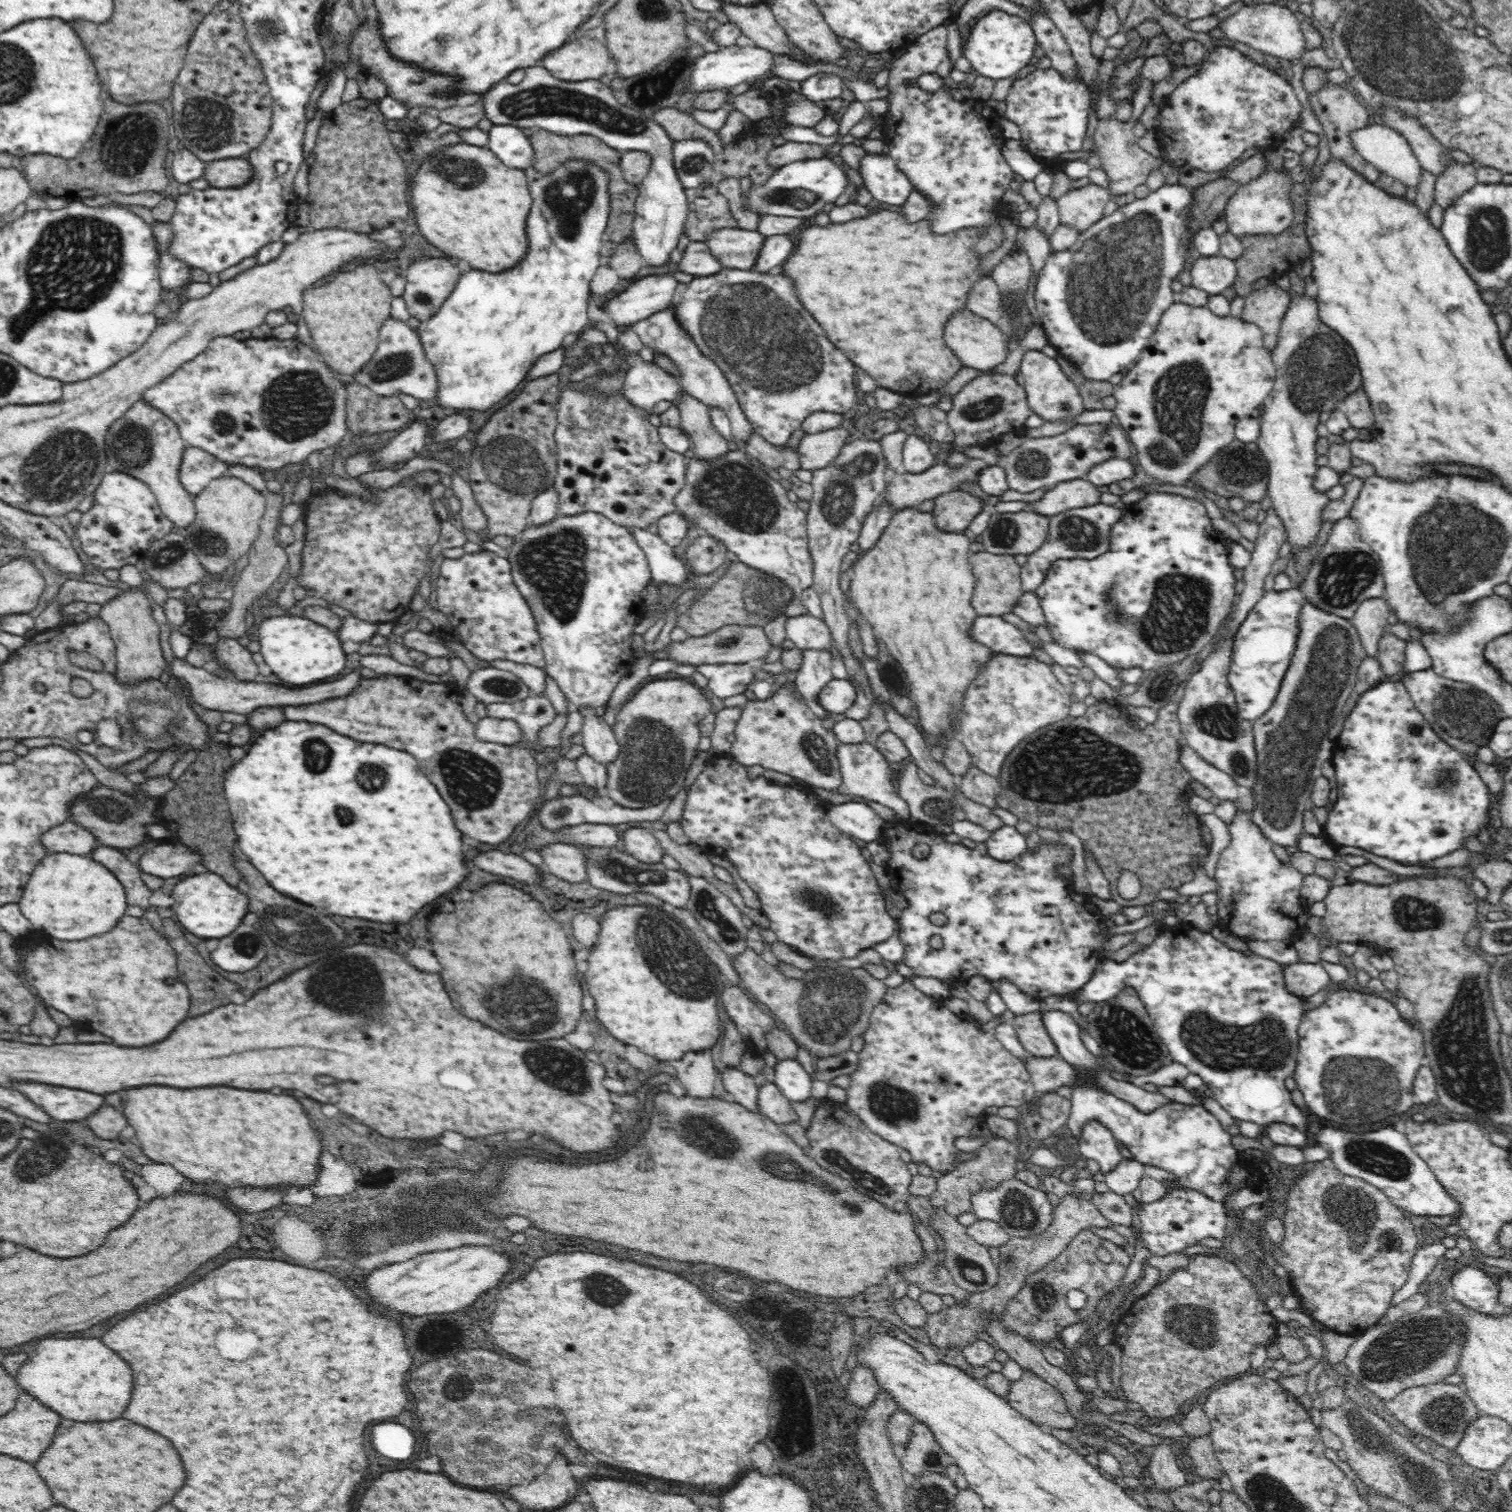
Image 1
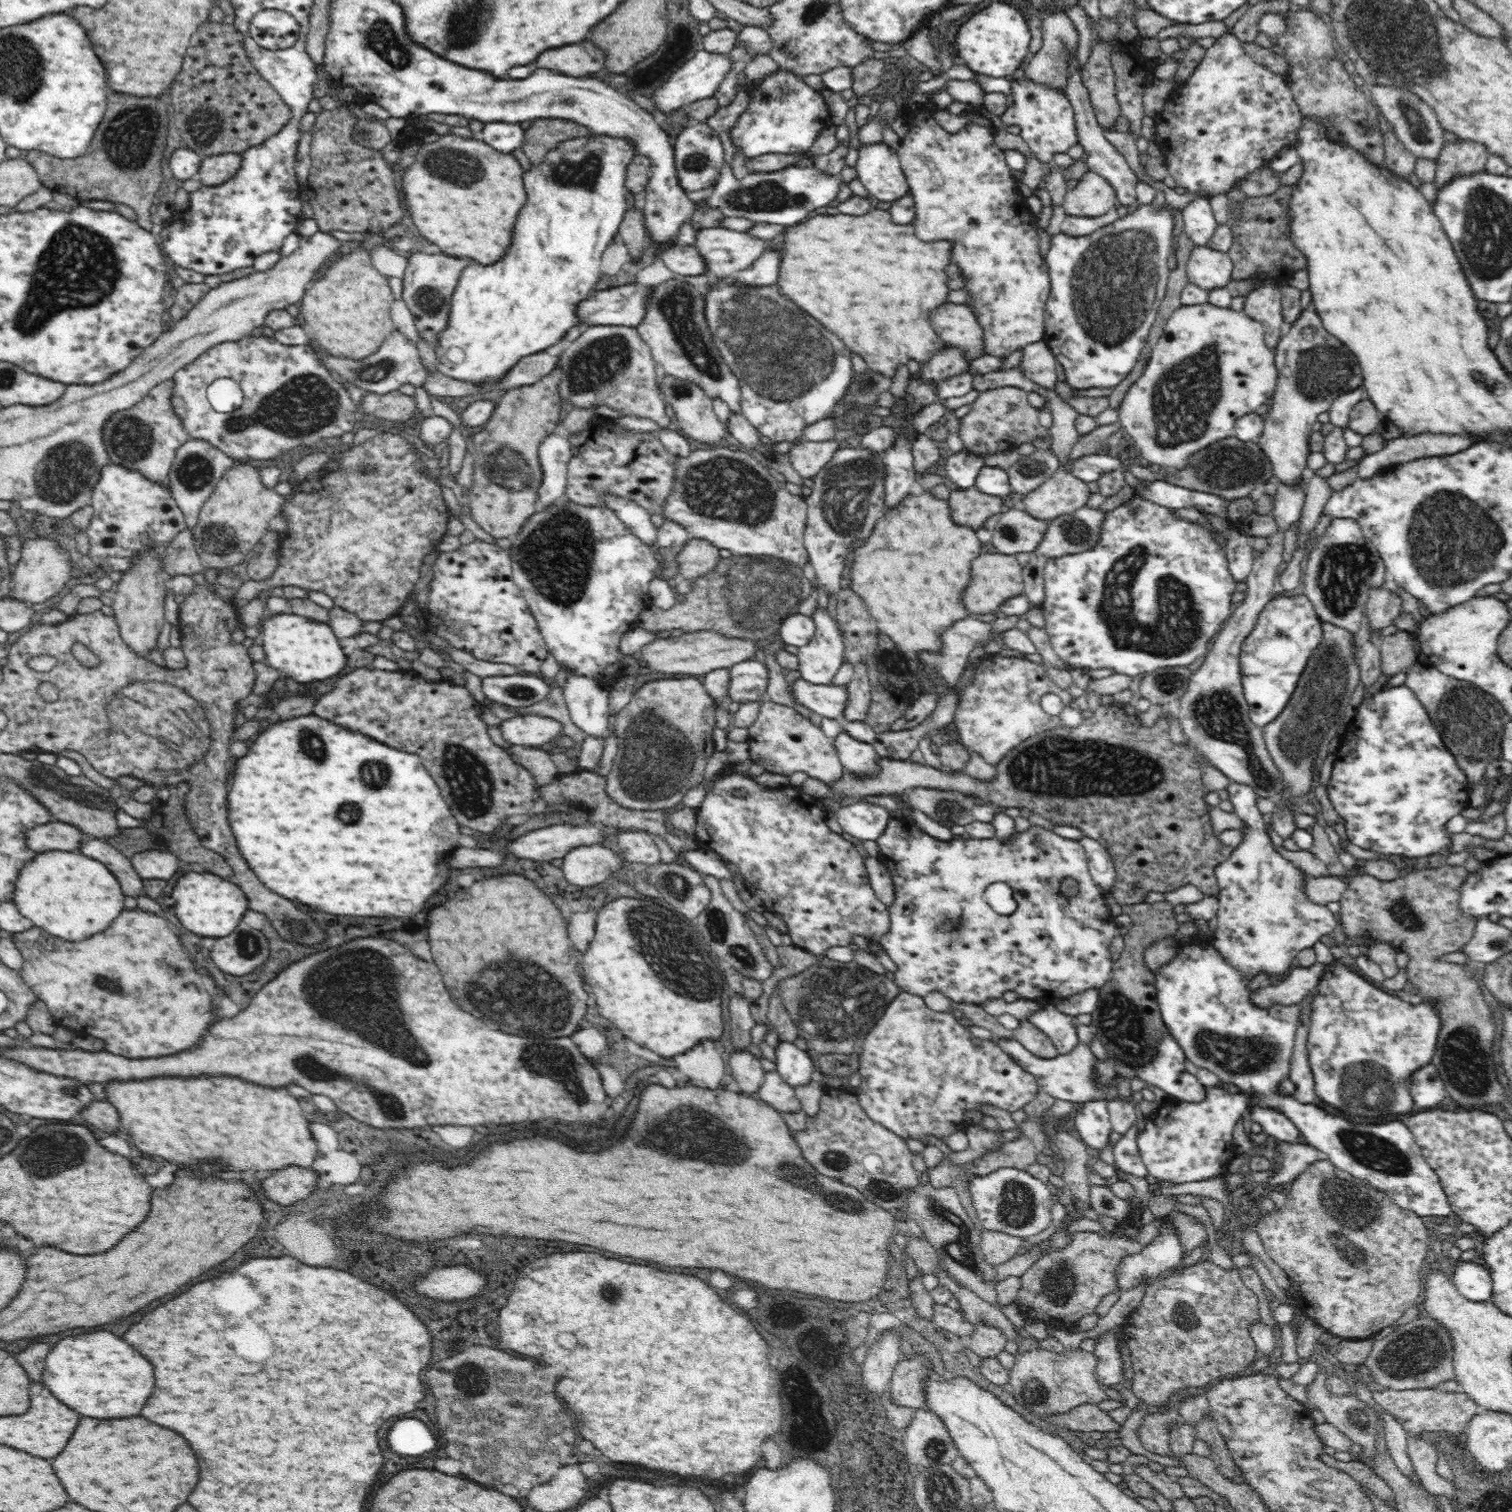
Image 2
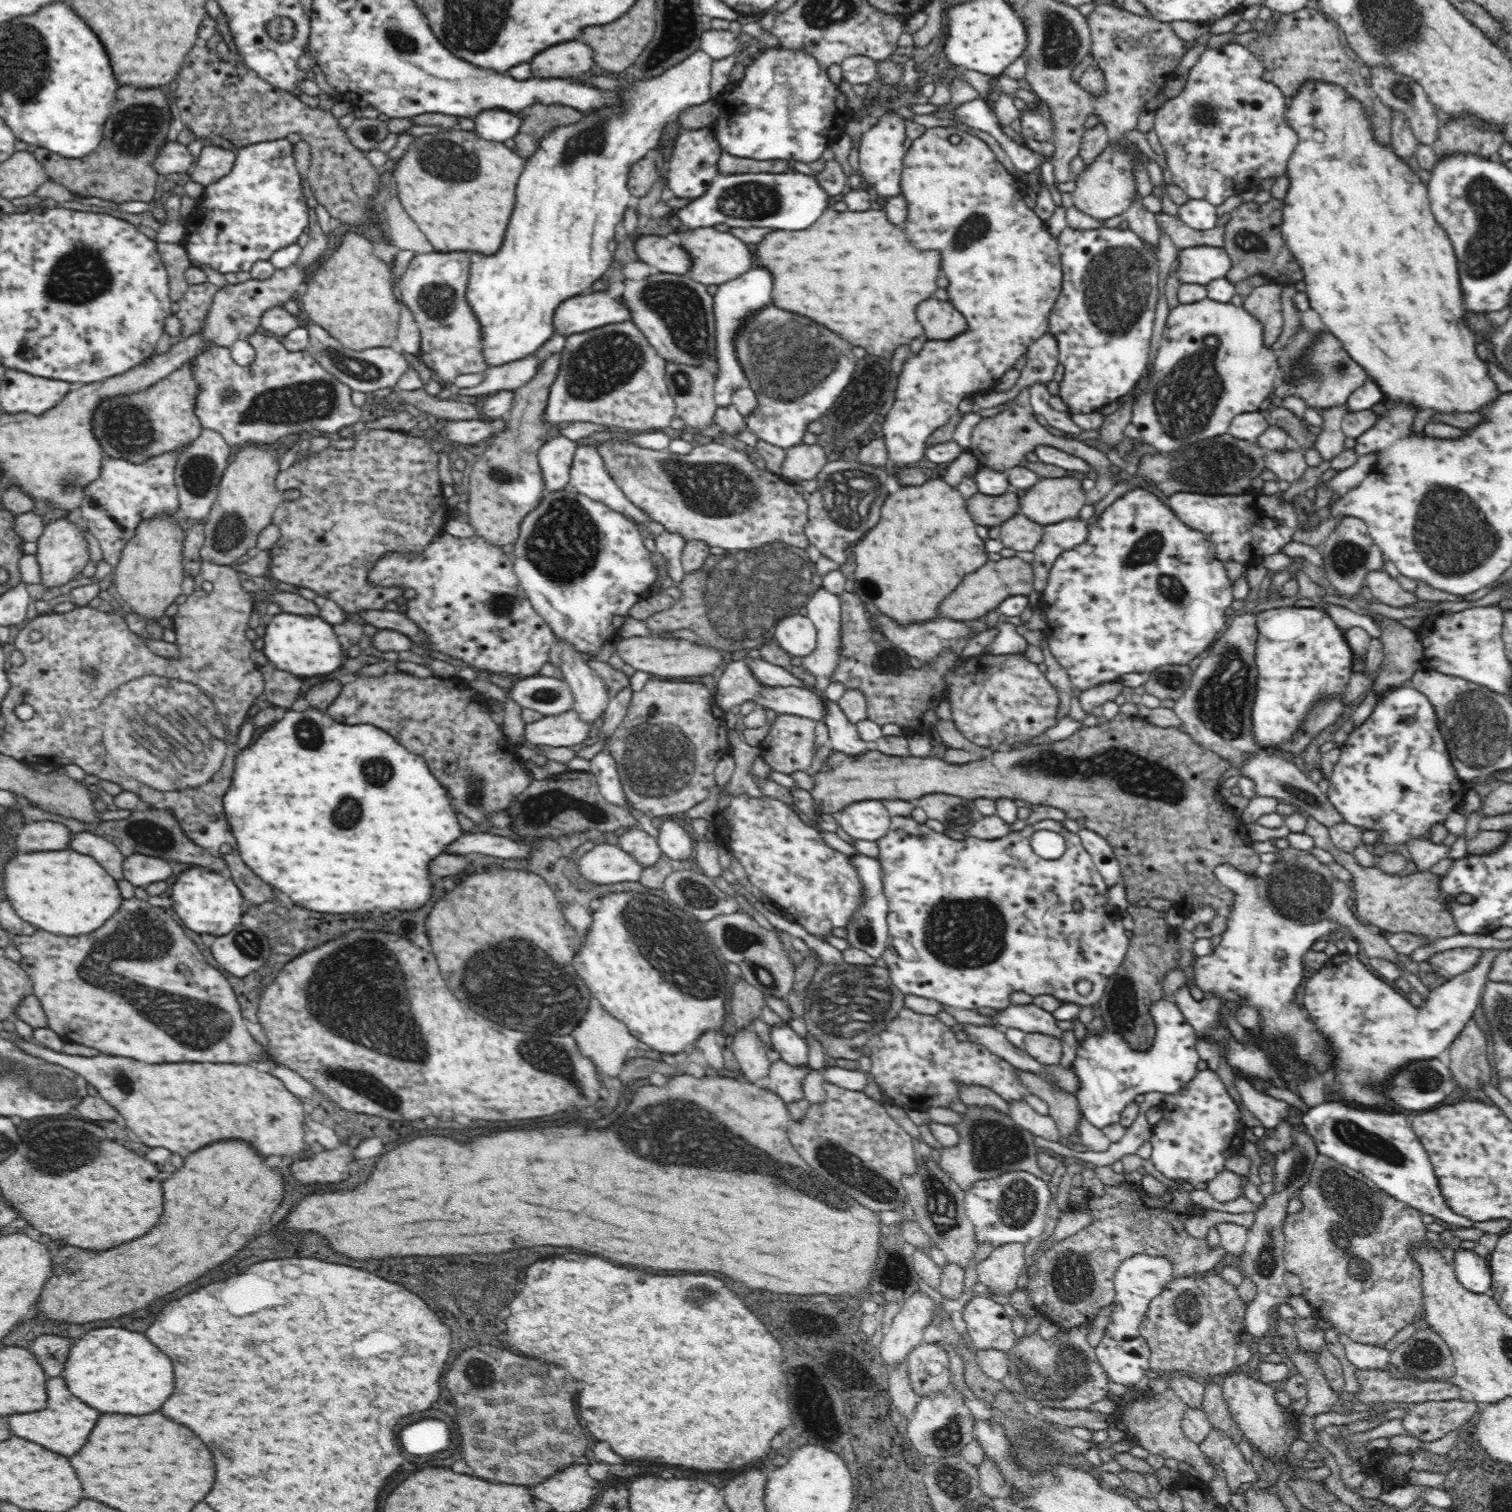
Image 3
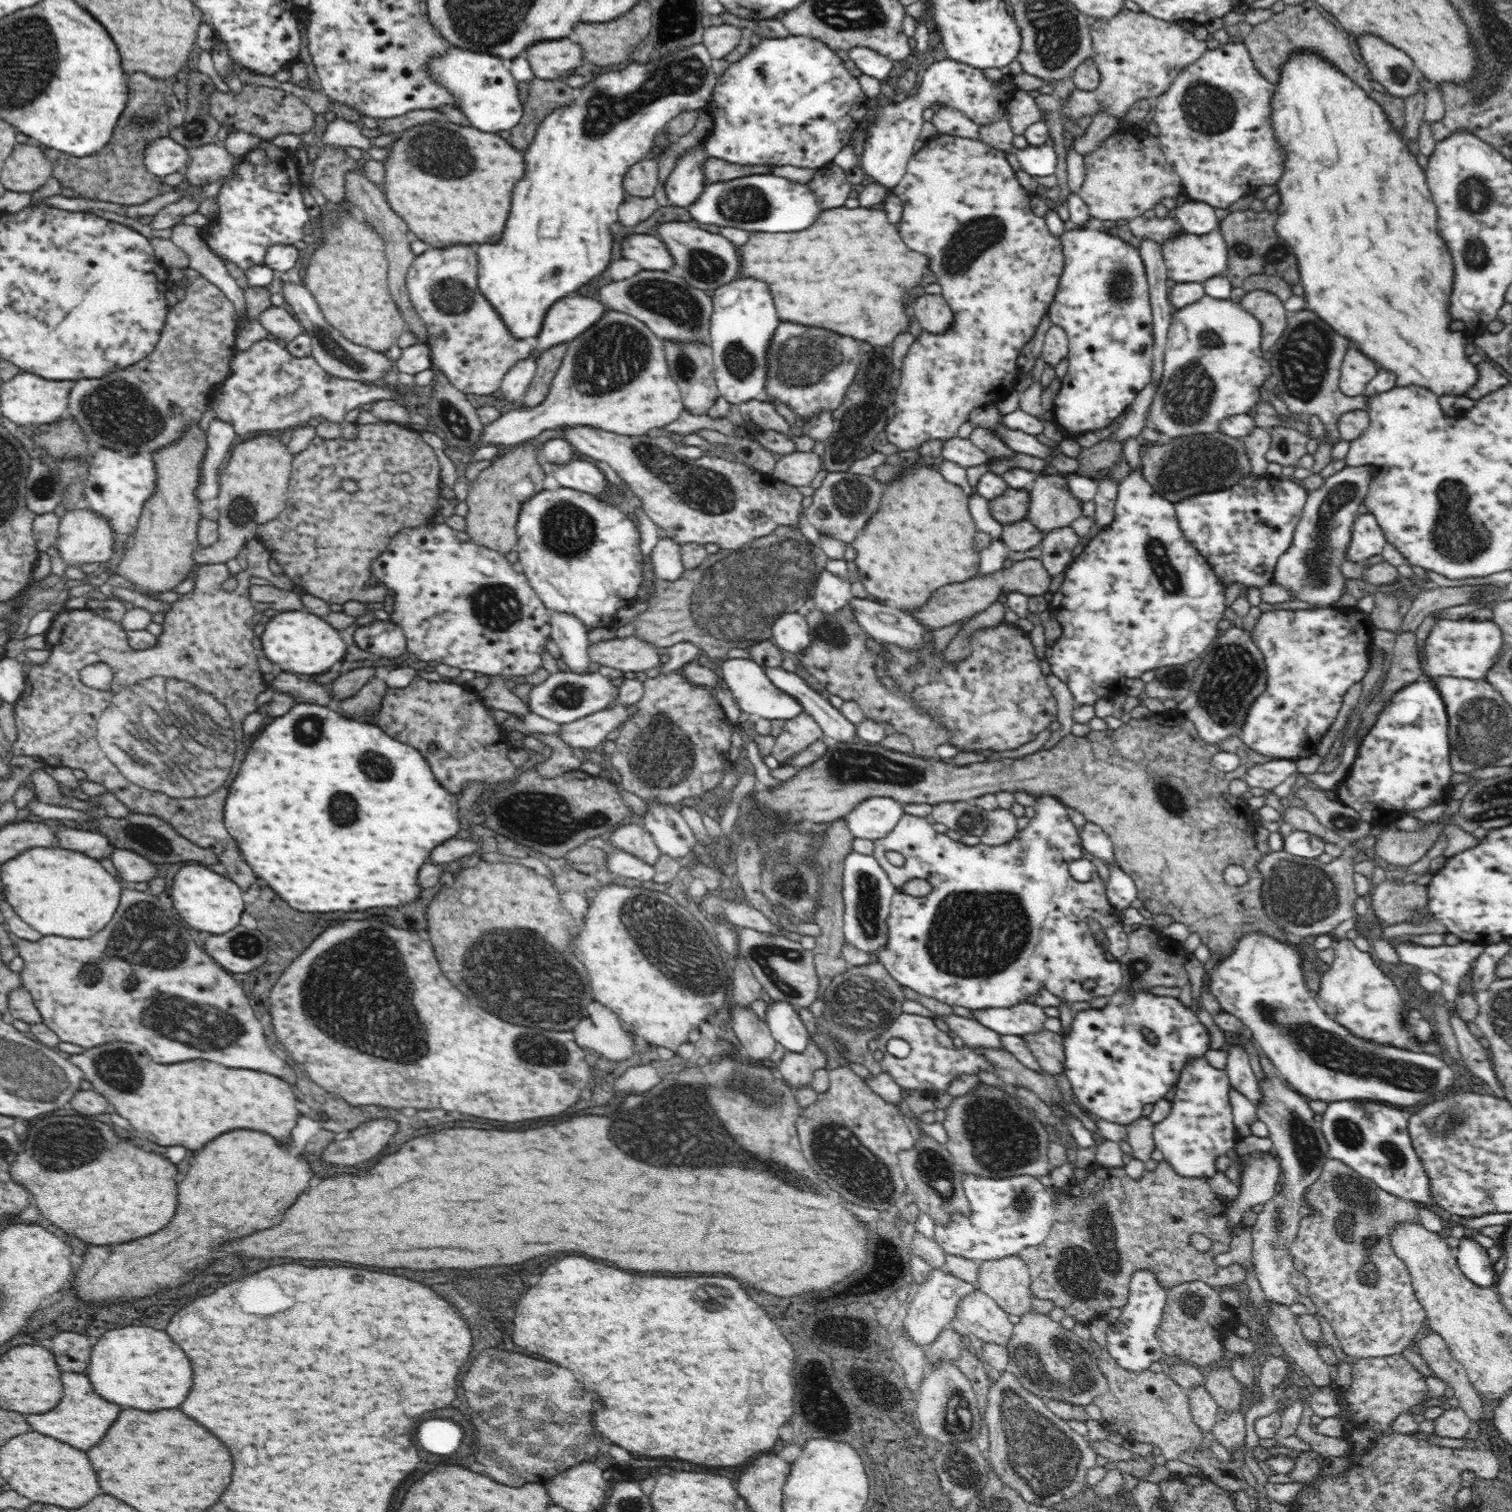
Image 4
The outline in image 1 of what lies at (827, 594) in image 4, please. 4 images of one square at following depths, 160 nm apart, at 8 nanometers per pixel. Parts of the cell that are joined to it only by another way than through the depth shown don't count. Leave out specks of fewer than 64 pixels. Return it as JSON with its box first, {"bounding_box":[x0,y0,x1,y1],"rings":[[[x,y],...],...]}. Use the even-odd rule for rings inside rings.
{"bounding_box":[795,650,833,719],"rings":[[[829,650],[802,651],[801,668],[796,671],[795,686],[812,713],[824,719],[832,712],[822,708],[820,692],[833,680],[832,654]]]}

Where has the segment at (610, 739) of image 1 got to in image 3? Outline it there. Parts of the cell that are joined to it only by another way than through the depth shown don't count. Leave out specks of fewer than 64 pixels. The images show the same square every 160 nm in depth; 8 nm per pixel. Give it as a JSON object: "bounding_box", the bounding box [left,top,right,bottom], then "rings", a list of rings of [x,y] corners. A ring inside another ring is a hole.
{"bounding_box":[556,643,611,726],"rings":[[[565,643],[556,646],[561,650],[560,670],[572,690],[572,710],[592,726],[608,706],[611,697],[607,686],[578,650]]]}

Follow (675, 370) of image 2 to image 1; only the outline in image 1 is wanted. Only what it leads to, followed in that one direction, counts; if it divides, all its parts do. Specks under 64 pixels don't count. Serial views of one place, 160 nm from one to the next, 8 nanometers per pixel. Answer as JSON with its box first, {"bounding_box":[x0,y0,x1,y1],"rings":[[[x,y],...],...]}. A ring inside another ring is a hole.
{"bounding_box":[631,304,754,441],"rings":[[[673,304],[636,322],[636,324],[631,325],[631,329],[638,334],[644,345],[652,348],[657,354],[665,354],[665,357],[669,358],[674,366],[677,366],[677,371],[680,374],[677,379],[684,391],[709,407],[718,408],[726,413],[730,419],[734,440],[749,441],[754,432],[753,426],[748,422],[744,411],[741,409],[726,375],[722,373],[718,365],[714,364],[714,361],[710,360],[710,357],[700,352],[698,345],[694,344],[694,341],[684,333],[683,326],[678,324],[674,318]]]}

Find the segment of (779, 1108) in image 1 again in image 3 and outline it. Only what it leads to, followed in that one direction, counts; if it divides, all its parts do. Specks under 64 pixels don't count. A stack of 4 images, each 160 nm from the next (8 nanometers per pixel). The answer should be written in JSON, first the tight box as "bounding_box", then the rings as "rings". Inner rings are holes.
{"bounding_box":[763,1059,811,1103],"rings":[[[782,1059],[771,1063],[769,1068],[769,1076],[763,1085],[766,1089],[774,1091],[776,1095],[782,1097],[784,1103],[804,1099],[804,1091],[802,1091],[802,1080],[806,1078],[811,1068],[808,1064],[802,1066],[792,1066]]]}

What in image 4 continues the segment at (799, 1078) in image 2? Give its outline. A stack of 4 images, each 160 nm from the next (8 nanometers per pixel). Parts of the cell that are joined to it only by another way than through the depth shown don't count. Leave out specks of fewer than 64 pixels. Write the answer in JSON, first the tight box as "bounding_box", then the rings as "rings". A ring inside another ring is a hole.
{"bounding_box":[766,1000,811,1053],"rings":[[[773,1000],[767,1006],[766,1023],[776,1043],[782,1044],[787,1051],[801,1053],[806,1050],[811,1036],[798,1014],[794,1005]]]}

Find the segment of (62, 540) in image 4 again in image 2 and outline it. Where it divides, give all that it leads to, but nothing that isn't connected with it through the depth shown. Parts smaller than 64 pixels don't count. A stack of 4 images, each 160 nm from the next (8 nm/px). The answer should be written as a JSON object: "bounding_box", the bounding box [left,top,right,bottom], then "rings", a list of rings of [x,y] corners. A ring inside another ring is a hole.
{"bounding_box":[8,538,73,606],"rings":[[[30,538],[23,543],[24,548],[22,548],[22,560],[18,562],[18,566],[14,570],[14,574],[11,577],[10,593],[8,598],[12,596],[15,601],[18,602],[34,602],[34,605],[43,606],[44,600],[49,600],[60,593],[60,590],[64,588],[64,585],[68,580],[73,578],[73,562],[71,562],[71,557],[68,553],[64,552],[60,548],[59,542],[52,540],[52,538]]]}

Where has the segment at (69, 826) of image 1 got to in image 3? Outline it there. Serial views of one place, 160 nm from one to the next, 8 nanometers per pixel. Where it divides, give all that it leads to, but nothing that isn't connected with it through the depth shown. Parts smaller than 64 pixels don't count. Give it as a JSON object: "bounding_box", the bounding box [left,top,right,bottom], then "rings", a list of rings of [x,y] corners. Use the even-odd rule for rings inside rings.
{"bounding_box":[18,820,71,852],"rings":[[[43,820],[26,823],[18,830],[18,852],[36,852],[36,850],[64,850],[70,842],[71,830],[61,823]]]}

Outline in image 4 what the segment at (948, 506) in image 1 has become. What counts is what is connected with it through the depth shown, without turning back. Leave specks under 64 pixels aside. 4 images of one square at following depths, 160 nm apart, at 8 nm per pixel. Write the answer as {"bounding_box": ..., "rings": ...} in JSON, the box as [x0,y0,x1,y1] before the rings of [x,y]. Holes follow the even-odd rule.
{"bounding_box":[988,487,1030,525],"rings":[[[1008,487],[1002,496],[988,500],[992,517],[1003,525],[1018,522],[1027,518],[1030,493],[1027,489]]]}

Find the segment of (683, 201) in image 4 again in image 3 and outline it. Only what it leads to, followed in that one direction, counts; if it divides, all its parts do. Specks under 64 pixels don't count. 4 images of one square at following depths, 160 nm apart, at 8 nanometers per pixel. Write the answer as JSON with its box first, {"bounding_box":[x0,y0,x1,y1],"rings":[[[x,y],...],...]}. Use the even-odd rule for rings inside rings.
{"bounding_box":[666,126,723,199],"rings":[[[712,126],[699,130],[682,129],[676,138],[672,157],[669,160],[669,170],[666,173],[666,189],[676,198],[696,199],[703,196],[710,188],[714,177],[719,174],[717,162],[723,153],[717,135]]]}

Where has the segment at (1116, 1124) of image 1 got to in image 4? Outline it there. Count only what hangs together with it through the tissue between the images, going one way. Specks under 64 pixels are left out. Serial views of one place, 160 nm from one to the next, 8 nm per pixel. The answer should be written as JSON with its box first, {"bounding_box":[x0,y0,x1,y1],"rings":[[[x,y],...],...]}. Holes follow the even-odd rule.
{"bounding_box":[972,1003,1240,1177],"rings":[[[1018,1003],[1010,1008],[990,1008],[972,1011],[973,1020],[998,1035],[1016,1034],[1023,1037],[1044,1030],[1046,1014],[1035,1003]],[[1198,1058],[1186,1065],[1178,1080],[1177,1091],[1171,1102],[1170,1114],[1153,1126],[1156,1149],[1164,1155],[1164,1161],[1183,1177],[1206,1177],[1216,1174],[1216,1158],[1226,1156],[1228,1150],[1235,1149],[1240,1140],[1233,1123],[1231,1102],[1228,1102],[1228,1088],[1231,1088],[1229,1077],[1224,1069],[1210,1066],[1206,1058]]]}

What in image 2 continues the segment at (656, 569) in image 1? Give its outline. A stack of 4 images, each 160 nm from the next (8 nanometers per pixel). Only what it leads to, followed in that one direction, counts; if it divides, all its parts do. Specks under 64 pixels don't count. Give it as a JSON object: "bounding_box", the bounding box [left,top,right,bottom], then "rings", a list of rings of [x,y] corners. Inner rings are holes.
{"bounding_box":[605,496,657,546],"rings":[[[616,496],[606,498],[605,506],[613,510],[628,529],[648,546],[656,546],[657,529],[646,509],[630,499],[620,500]]]}

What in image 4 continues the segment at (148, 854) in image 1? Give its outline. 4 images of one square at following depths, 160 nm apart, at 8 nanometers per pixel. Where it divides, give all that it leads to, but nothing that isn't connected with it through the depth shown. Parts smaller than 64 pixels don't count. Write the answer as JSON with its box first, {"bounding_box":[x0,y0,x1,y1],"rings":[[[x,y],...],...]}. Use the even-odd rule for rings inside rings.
{"bounding_box":[111,848,160,883],"rings":[[[114,848],[111,856],[116,872],[124,883],[149,882],[160,874],[160,869],[158,867],[156,869],[156,865],[135,852]]]}

